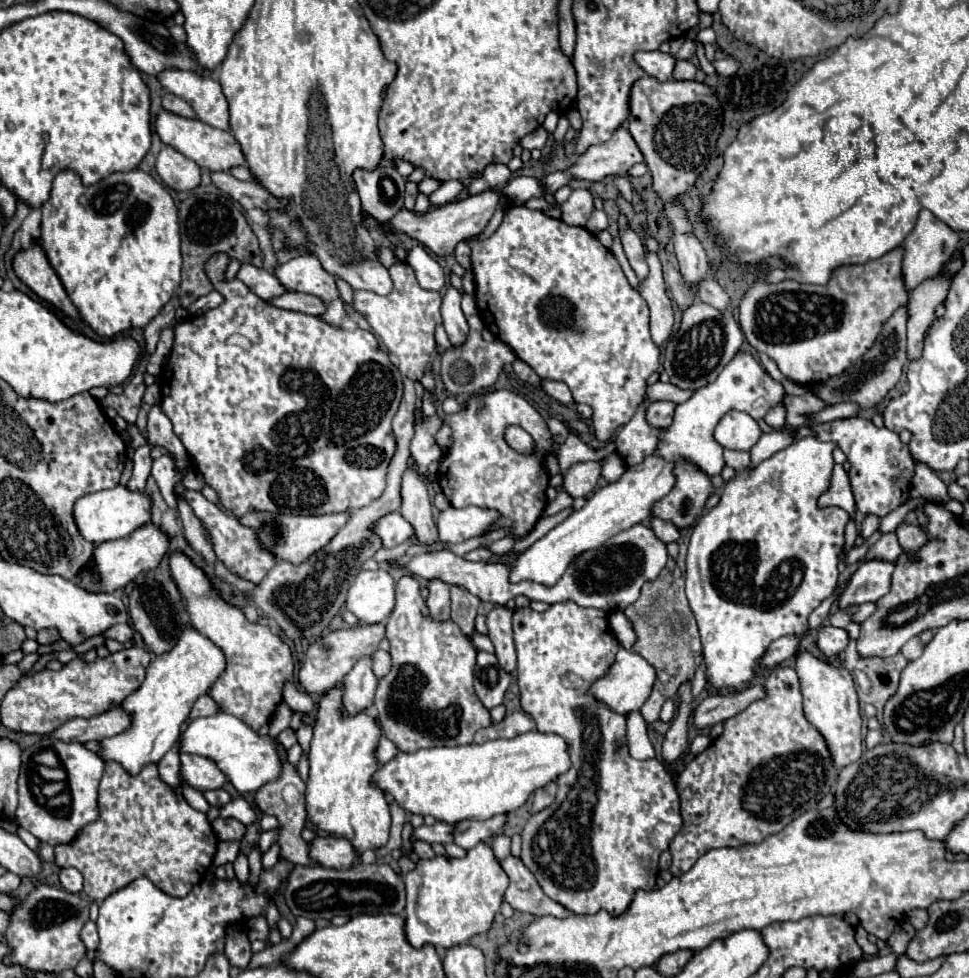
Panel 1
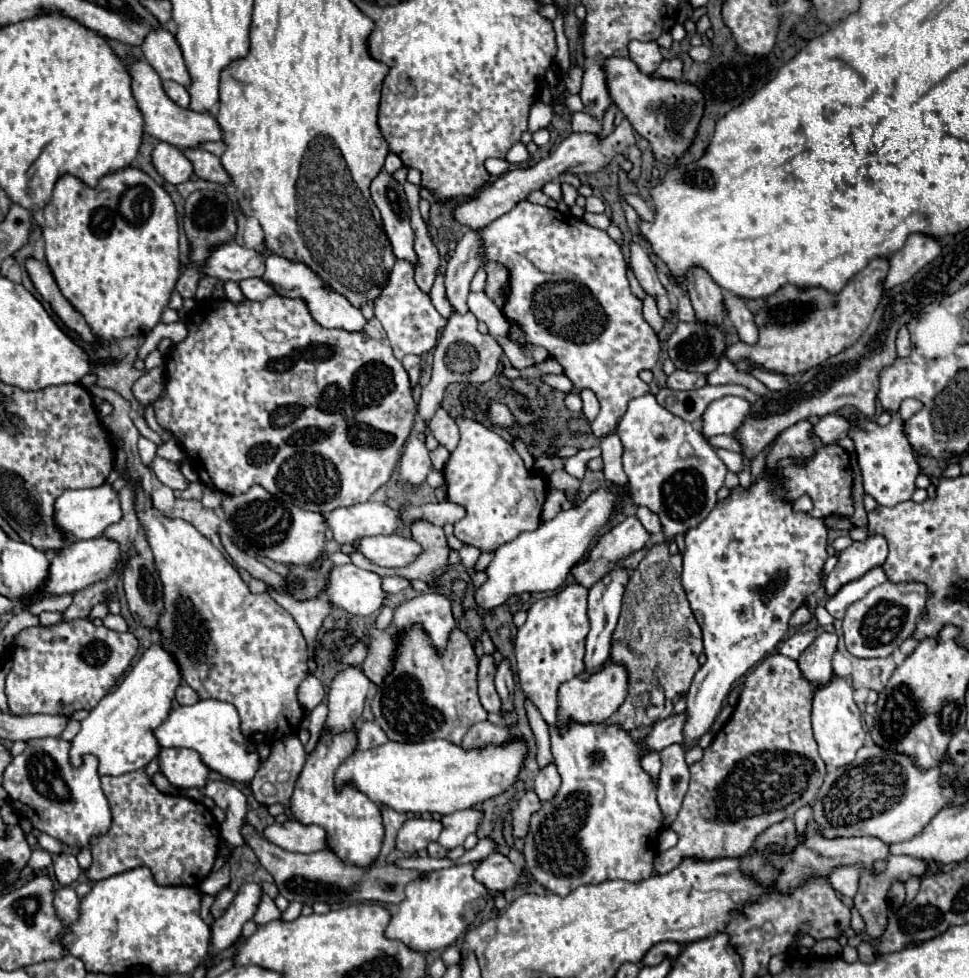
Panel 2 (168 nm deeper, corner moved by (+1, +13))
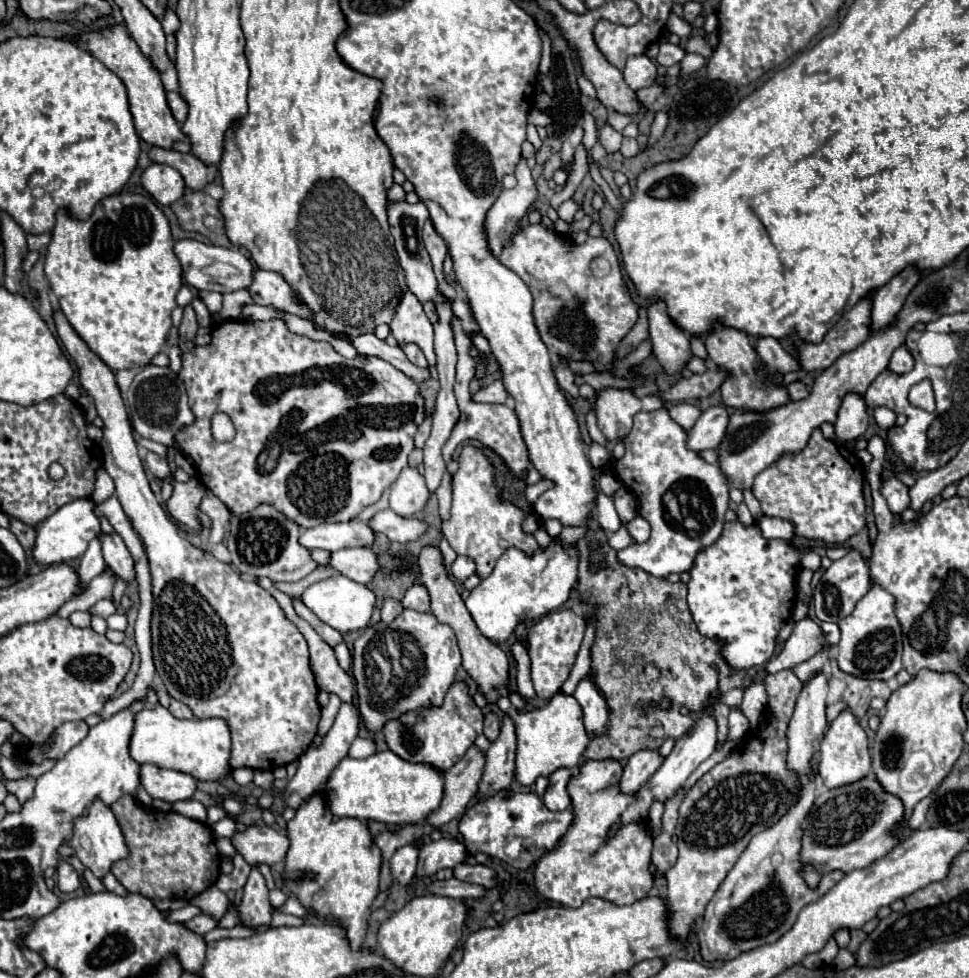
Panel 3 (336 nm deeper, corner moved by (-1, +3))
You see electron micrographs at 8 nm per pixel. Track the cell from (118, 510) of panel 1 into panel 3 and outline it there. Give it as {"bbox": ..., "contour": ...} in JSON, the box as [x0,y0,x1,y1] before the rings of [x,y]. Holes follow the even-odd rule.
{"bbox":[32,499,100,565],"contour":[[[76,499],[64,505],[62,509],[58,509],[36,529],[32,559],[38,565],[56,565],[56,563],[66,563],[70,559],[82,557],[88,547],[88,541],[96,539],[98,533],[100,533],[100,519],[94,515],[94,503],[90,499]]]}

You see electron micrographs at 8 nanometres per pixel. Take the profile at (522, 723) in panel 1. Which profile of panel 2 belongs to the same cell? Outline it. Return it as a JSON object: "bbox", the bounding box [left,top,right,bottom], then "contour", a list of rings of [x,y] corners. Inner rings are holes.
{"bbox":[462,721,510,747],"contour":[[[480,721],[468,729],[468,733],[462,739],[462,747],[482,747],[486,743],[504,743],[506,737],[510,735],[508,725],[492,725],[490,721]]]}

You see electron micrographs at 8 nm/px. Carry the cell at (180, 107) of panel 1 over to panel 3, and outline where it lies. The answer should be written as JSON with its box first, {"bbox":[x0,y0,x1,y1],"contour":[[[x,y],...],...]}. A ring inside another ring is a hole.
{"bbox":[168,93,188,125],"contour":[[[168,93],[168,107],[170,107],[174,119],[182,125],[186,121],[186,115],[188,115],[188,105],[180,97],[180,93]]]}

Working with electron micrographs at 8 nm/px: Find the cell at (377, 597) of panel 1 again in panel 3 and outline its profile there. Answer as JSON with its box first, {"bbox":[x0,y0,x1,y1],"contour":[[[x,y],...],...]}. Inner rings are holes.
{"bbox":[302,575,376,633],"contour":[[[334,575],[334,577],[322,579],[322,581],[314,583],[314,585],[310,585],[302,593],[302,603],[318,619],[322,619],[322,623],[334,627],[340,633],[346,633],[346,631],[362,631],[362,629],[368,627],[372,611],[374,611],[376,597],[366,585],[354,583],[354,581],[350,581],[348,577],[342,577],[342,575]]]}

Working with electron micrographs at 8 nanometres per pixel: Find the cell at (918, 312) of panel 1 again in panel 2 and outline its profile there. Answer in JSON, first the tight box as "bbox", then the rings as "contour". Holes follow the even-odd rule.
{"bbox":[896,327,912,357],"contour":[[[900,327],[898,331],[898,339],[896,339],[896,349],[898,349],[898,357],[908,357],[912,353],[912,343],[910,343],[910,333],[906,327]]]}

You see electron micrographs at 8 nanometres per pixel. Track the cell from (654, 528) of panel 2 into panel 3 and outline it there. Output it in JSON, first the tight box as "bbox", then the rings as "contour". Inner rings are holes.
{"bbox":[626,515,650,543],"contour":[[[640,515],[634,517],[628,525],[626,525],[630,537],[636,541],[636,543],[644,543],[648,537],[650,537],[650,525],[646,523],[646,519],[642,519]]]}

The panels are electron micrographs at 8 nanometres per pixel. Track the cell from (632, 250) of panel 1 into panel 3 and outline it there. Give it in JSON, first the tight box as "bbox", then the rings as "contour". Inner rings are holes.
{"bbox":[648,301,690,375],"contour":[[[662,301],[648,305],[650,319],[650,341],[656,359],[668,375],[680,373],[690,359],[690,339],[688,335],[668,317]]]}

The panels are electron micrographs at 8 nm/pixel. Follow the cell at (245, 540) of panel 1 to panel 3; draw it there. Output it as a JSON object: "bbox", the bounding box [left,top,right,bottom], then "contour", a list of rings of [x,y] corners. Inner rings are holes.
{"bbox":[146,453,170,479],"contour":[[[146,453],[146,467],[148,467],[148,471],[154,475],[154,477],[158,477],[158,479],[168,479],[170,477],[170,469],[168,469],[168,461],[166,459],[162,459],[160,455],[156,455],[156,453]]]}

